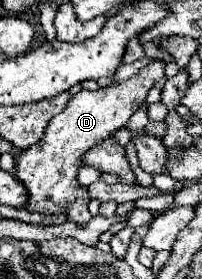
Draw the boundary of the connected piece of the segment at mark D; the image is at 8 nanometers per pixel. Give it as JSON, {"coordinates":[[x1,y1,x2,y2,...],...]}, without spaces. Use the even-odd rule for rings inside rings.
{"coordinates":[[155,59,127,81,119,81,109,87,101,87,97,91,75,93,69,99,65,111,55,115,47,123,43,137,33,147,29,147,21,157,17,157,17,177,19,181,23,181,23,185,29,191,27,209,31,213,49,213,49,215,65,213,69,221,75,221,75,223,91,221,91,213,87,211,85,187,81,187,75,181,75,175,81,167,79,163,81,155,95,143,103,141,105,137,113,135,117,129,125,127,127,121,129,121,128,128,132,136,143,132,149,122,148,103,145,103,147,93,163,77,165,77,165,61],[67,205,69,205,69,211,65,211]]}

